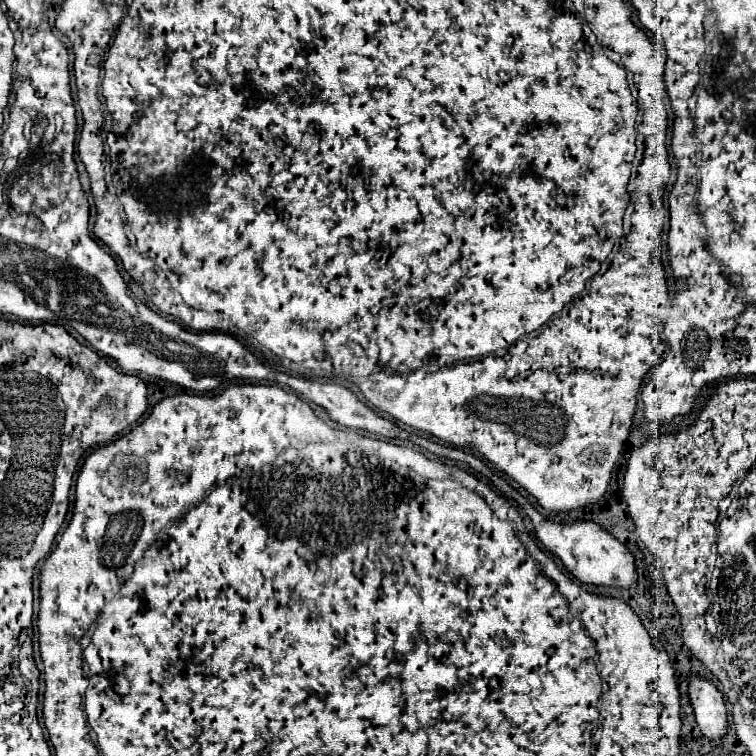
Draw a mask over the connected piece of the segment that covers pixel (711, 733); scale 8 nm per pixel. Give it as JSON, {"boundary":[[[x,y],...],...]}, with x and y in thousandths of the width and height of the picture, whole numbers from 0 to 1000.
{"boundary":[[[914,892],[909,899],[911,899],[911,926],[917,931],[922,958],[933,974],[948,979],[962,960],[956,918],[938,897],[930,897],[925,892]]]}

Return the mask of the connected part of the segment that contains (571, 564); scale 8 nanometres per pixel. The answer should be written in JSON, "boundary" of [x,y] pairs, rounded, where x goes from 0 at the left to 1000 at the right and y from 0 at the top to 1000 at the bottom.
{"boundary":[[[681,659],[681,661],[694,675],[694,680],[702,685],[702,690],[708,696],[708,706],[718,717],[718,722],[729,733],[734,733],[766,770],[776,770],[776,772],[787,772],[787,775],[832,778],[843,767],[835,730],[813,709],[808,709],[803,701],[798,701],[790,690],[784,690],[784,688],[761,688],[755,693],[745,693],[745,690],[734,690],[734,688],[726,690],[716,677],[710,677],[697,664],[697,659]]]}

